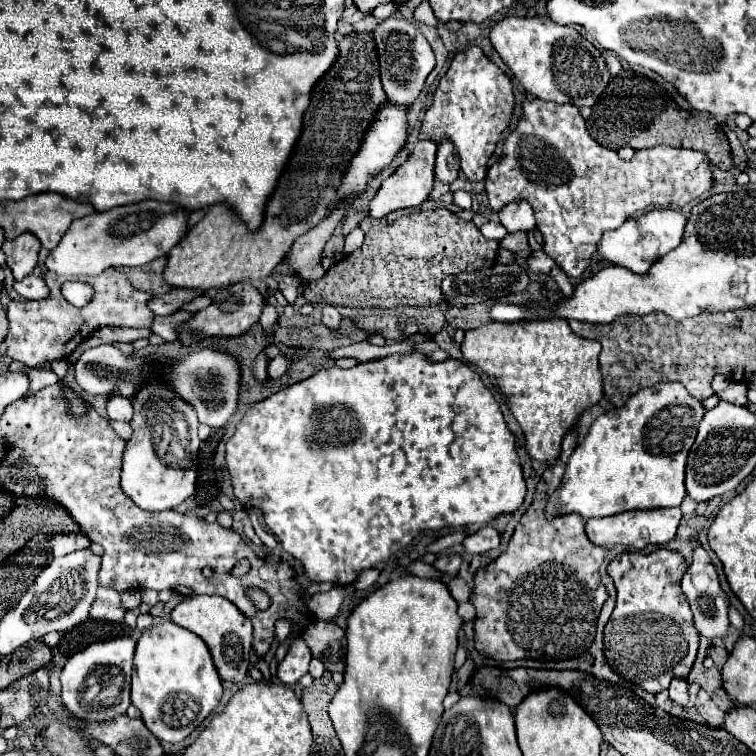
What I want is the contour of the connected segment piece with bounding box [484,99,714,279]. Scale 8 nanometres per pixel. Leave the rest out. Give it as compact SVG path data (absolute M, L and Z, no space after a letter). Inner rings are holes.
M542 99L522 101L522 119L516 129L506 137L502 157L488 169L484 179L488 205L500 211L512 201L528 201L536 217L536 229L544 237L544 253L552 257L570 279L580 279L588 269L592 255L598 249L598 241L604 231L620 227L628 217L642 213L644 209L682 209L702 193L712 189L710 161L702 151L674 149L674 147L652 147L640 149L630 161L622 161L616 151L598 145L586 131L580 111L574 105L556 105Z

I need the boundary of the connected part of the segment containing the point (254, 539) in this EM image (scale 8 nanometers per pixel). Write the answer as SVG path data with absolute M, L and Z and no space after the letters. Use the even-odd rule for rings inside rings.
M241 509L239 515L243 516L243 523L244 523L243 529L244 529L244 534L246 538L252 543L258 545L259 547L262 547L263 543L260 540L260 538L255 534L255 530L252 526L252 523L246 511L244 509Z

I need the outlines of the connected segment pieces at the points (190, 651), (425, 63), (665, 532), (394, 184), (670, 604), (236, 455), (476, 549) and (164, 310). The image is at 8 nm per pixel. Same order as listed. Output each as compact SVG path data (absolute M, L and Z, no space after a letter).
M172 621L144 631L136 645L130 698L140 709L144 725L162 743L184 741L222 699L222 679L212 665L208 645Z
M384 19L380 21L372 31L372 39L376 43L376 53L378 53L378 63L380 63L380 79L386 95L402 105L412 105L418 93L424 87L426 77L434 69L434 53L422 31L406 21L406 19Z
M664 507L664 509L640 509L640 511L624 511L620 515L588 519L586 533L595 545L612 547L616 543L634 545L636 549L644 549L648 545L666 545L676 537L676 529L680 525L682 513L680 507Z
M418 141L414 153L406 159L406 163L402 163L394 175L390 175L380 191L376 193L376 197L370 203L370 215L372 217L384 217L396 209L404 209L404 207L418 207L422 201L428 199L432 185L434 185L434 159L436 159L436 145L430 141Z
M658 549L648 555L646 553L620 553L608 565L608 575L612 577L616 585L618 599L616 599L614 613L604 629L604 653L612 669L626 681L632 681L642 687L642 681L660 677L664 673L670 675L668 681L672 677L686 677L690 673L692 663L696 659L696 651L698 651L698 631L694 627L690 605L684 593L680 591L680 577L684 575L684 569L686 569L686 563L684 563L682 553L674 553L668 549Z
M412 349L406 355L390 355L384 359L358 363L352 369L328 367L318 371L316 375L294 383L264 401L250 405L246 415L242 417L236 433L226 443L226 469L230 473L230 481L234 487L236 501L248 511L248 507L260 509L266 525L282 543L284 551L292 555L314 583L332 583L332 585L352 585L364 569L378 567L386 563L396 551L410 545L410 541L428 529L444 529L444 527L466 527L470 523L488 523L490 519L516 511L526 495L526 483L522 477L520 461L514 447L514 435L506 427L500 405L482 383L476 371L472 371L466 363L448 359L442 363L430 361L422 351Z
M482 527L478 529L476 533L468 535L464 541L462 541L462 547L466 553L486 553L490 549L496 549L500 543L500 533L494 529L494 527Z
M172 289L170 293L166 293L164 297L154 297L150 299L146 305L150 307L150 311L154 315L170 315L174 313L178 307L182 307L186 301L198 297L202 293L196 293L196 291L182 291L182 289Z

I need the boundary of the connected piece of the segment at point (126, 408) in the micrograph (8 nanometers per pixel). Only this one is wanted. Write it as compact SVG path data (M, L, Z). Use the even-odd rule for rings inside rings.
M110 395L106 401L106 413L108 413L108 419L114 419L114 421L130 421L132 405L122 395Z

